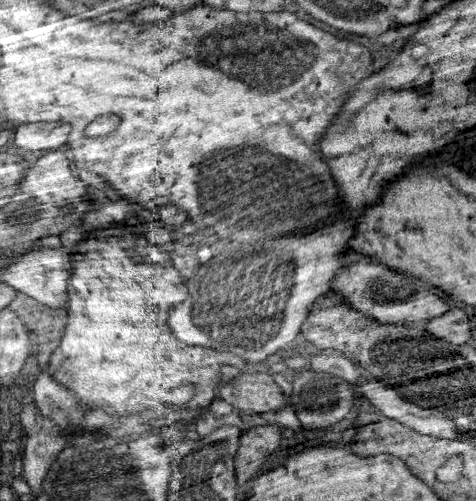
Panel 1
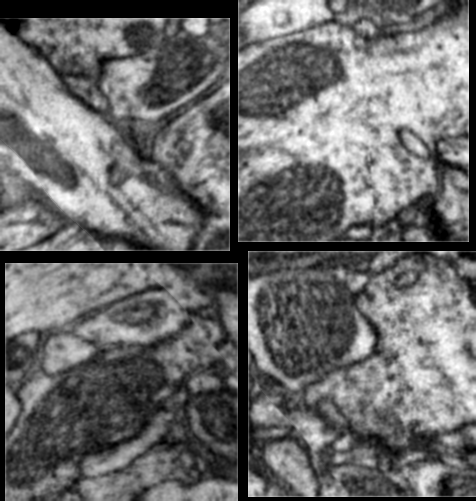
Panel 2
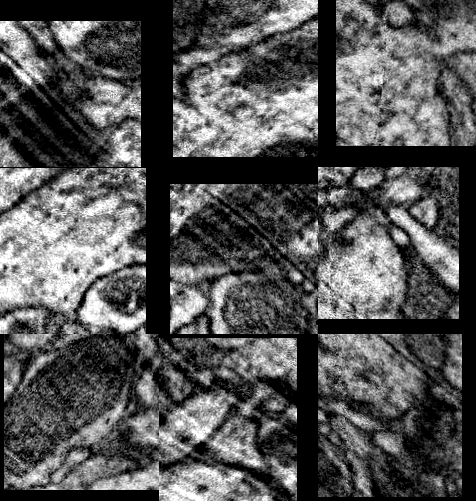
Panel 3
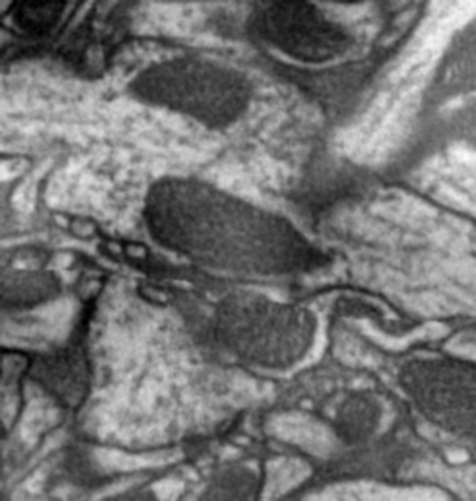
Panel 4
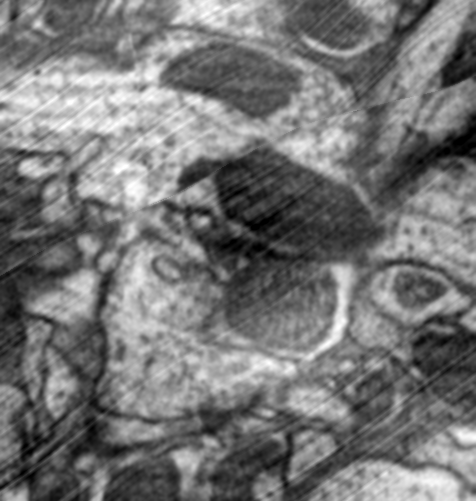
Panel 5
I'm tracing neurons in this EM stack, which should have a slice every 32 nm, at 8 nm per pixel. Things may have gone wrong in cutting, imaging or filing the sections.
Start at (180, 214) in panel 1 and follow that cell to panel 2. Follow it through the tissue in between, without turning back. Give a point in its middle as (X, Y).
(355, 233)

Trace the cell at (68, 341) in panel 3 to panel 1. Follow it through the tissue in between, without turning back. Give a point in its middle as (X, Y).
(455, 327)

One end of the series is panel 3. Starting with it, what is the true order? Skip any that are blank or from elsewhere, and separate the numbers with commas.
3, 4, 5, 2, 1

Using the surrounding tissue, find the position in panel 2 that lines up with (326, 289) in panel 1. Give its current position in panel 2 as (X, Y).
(224, 336)

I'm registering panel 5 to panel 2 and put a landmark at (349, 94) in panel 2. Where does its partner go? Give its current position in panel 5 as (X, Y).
(161, 99)

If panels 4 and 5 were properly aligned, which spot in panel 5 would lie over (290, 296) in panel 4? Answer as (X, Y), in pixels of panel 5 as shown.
(352, 275)

